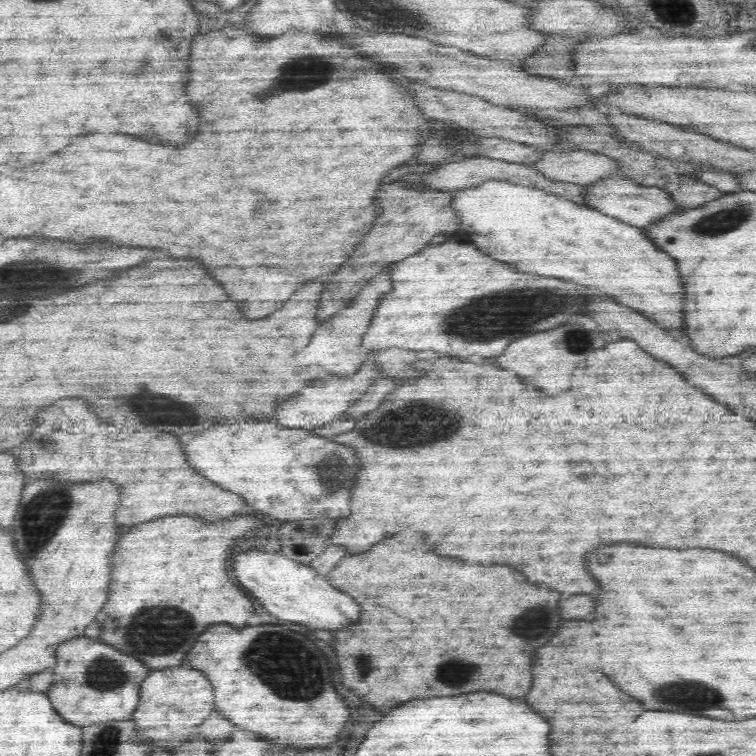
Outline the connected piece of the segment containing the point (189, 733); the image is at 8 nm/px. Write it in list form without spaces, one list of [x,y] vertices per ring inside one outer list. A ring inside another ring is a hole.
[[[174,667],[169,669],[153,670],[148,673],[148,676],[144,678],[140,686],[138,705],[131,713],[129,722],[133,724],[133,736],[132,740],[138,745],[144,745],[148,747],[168,750],[171,754],[174,754],[173,750],[184,746],[184,744],[197,737],[198,730],[200,729],[202,722],[215,712],[213,704],[214,692],[208,679],[195,671],[190,667]]]

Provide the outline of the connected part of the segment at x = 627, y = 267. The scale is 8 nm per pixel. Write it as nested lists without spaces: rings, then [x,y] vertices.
[[[488,180],[478,186],[466,186],[458,190],[454,198],[450,198],[448,205],[460,218],[458,238],[476,244],[484,256],[516,264],[518,272],[534,272],[574,280],[584,286],[596,286],[598,290],[616,296],[616,302],[626,302],[630,308],[658,320],[664,328],[680,326],[682,288],[680,280],[676,280],[678,272],[674,268],[674,260],[654,248],[650,240],[646,240],[647,236],[642,233],[641,227],[601,214],[586,204],[578,204],[545,188],[522,186],[509,180]]]

